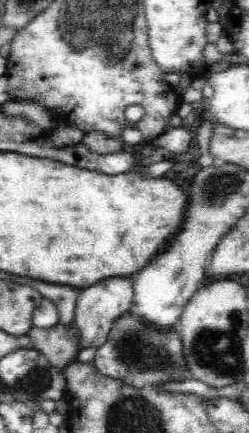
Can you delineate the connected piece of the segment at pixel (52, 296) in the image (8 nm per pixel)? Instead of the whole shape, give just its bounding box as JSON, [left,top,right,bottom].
[23,278,82,324]

